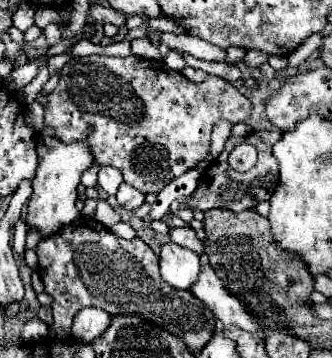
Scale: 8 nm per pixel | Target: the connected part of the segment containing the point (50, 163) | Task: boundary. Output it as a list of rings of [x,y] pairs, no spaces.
[[[40,137],[38,139],[38,159],[40,165],[36,169],[36,177],[32,179],[32,197],[28,201],[28,227],[36,227],[42,237],[58,233],[64,225],[72,223],[80,211],[76,209],[76,189],[80,185],[80,175],[92,167],[94,157],[88,149],[88,143],[62,143],[54,137]]]

